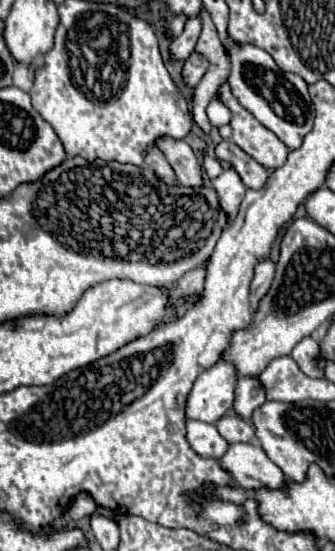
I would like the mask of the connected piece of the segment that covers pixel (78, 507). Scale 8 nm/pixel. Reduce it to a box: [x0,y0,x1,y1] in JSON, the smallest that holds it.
[67,492,97,522]

